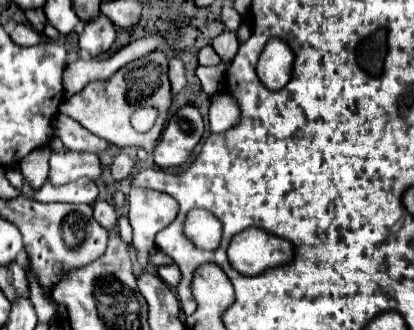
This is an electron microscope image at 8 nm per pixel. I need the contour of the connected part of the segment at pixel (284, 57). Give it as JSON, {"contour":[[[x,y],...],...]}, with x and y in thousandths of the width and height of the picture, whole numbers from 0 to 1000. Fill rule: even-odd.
{"contour":[[[652,121],[623,182],[623,230],[652,273],[676,273],[700,242],[710,164],[686,121]]]}

